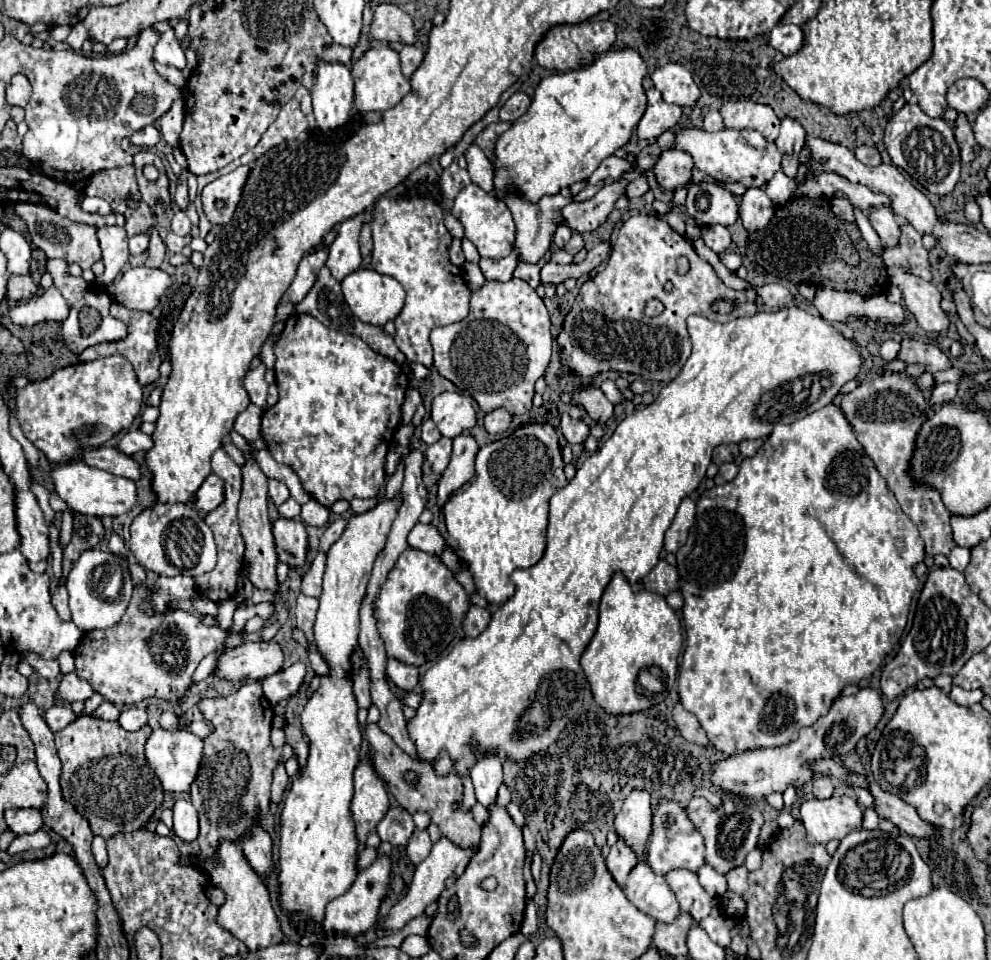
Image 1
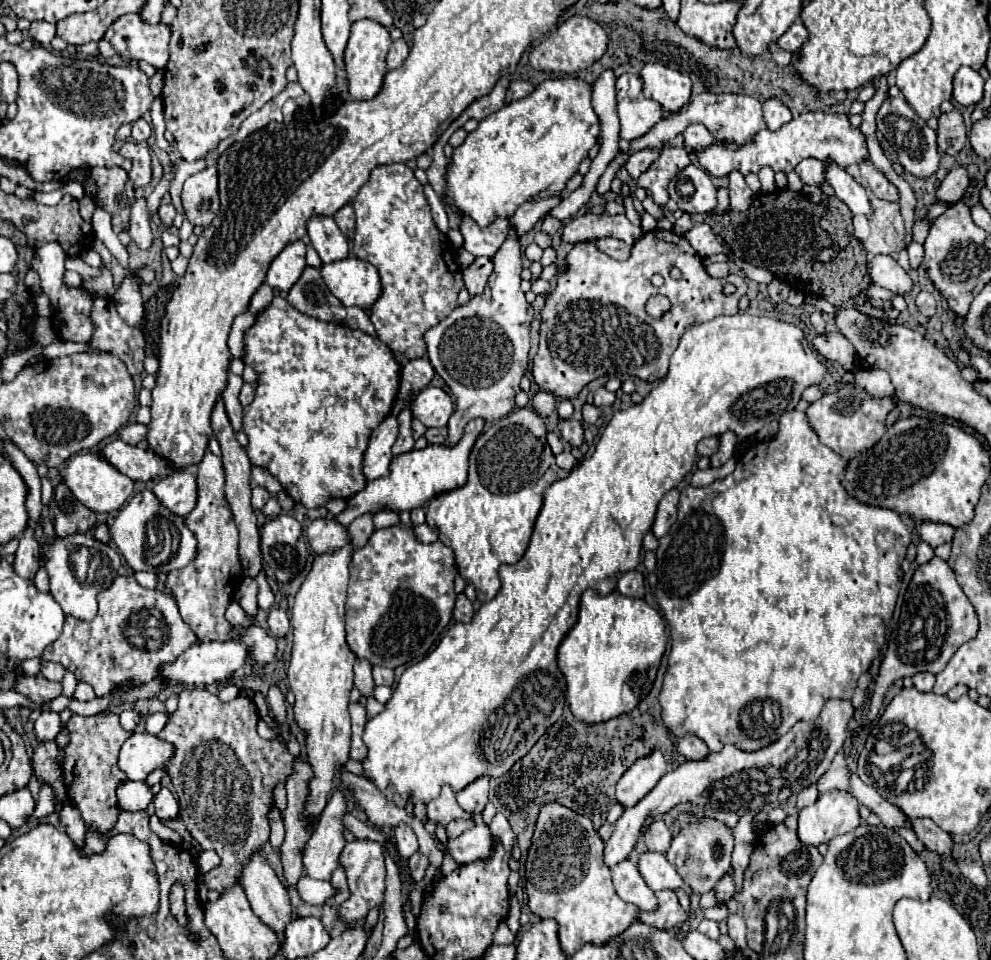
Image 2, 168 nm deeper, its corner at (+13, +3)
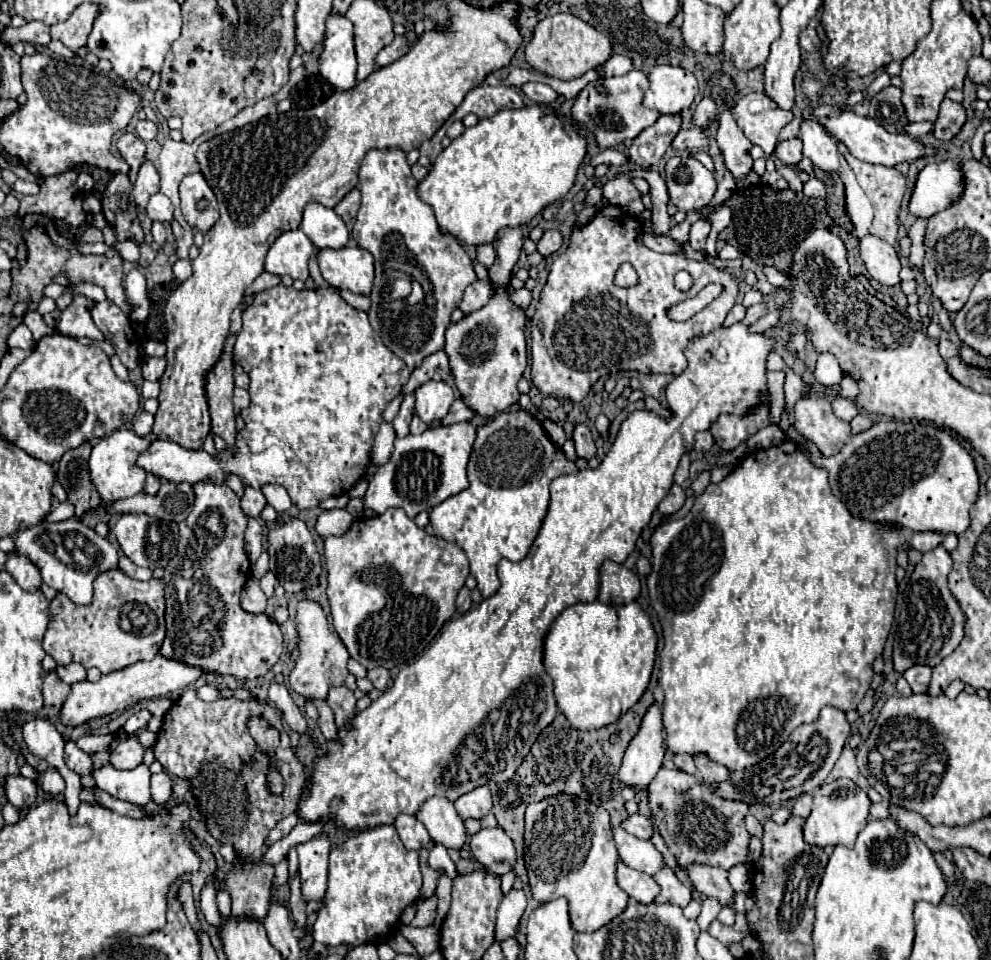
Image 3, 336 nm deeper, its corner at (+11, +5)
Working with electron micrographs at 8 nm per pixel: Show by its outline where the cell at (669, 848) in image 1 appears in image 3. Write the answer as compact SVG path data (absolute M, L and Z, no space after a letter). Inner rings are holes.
M631 814L631 816L627 816L627 818L621 822L621 826L623 826L629 834L633 834L633 836L637 836L637 838L649 840L651 834L653 834L653 824L651 824L651 820L647 820L647 818L641 816L641 814Z

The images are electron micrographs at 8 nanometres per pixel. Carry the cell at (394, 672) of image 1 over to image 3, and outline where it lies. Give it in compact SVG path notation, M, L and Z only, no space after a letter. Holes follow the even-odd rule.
M373 668L367 672L367 678L371 680L375 690L385 690L387 682L389 682L389 672L385 668Z

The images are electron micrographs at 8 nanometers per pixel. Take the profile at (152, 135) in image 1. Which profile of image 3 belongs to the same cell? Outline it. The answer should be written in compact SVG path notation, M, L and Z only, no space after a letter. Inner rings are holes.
M141 120L137 122L137 134L141 140L153 140L157 136L157 126L151 120Z

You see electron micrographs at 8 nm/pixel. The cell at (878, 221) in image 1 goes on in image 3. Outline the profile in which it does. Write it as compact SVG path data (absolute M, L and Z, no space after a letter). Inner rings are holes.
M803 118L799 128L799 138L803 142L803 156L807 156L817 168L837 174L843 172L837 154L837 144L817 120Z

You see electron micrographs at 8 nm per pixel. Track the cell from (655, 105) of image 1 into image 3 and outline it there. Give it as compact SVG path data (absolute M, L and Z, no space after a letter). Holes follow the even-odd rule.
M631 70L623 76L611 76L611 78L601 78L601 80L589 82L577 94L577 98L571 106L571 118L581 130L595 136L595 140L601 148L613 148L627 138L633 140L639 136L639 132L643 132L647 126L655 124L659 118L657 110L649 110L643 106L643 94L645 94L647 86L649 86L647 76L639 70Z

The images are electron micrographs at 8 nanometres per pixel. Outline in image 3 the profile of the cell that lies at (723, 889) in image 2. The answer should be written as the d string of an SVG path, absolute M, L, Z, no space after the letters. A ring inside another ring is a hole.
M705 898L703 900L703 910L701 910L699 918L697 918L697 924L701 926L701 930L707 930L709 928L709 924L717 918L717 914L719 914L721 908L723 906L717 900L713 900L713 898Z

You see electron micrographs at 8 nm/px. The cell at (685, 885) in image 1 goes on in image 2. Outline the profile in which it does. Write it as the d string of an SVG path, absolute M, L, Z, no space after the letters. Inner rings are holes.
M645 852L639 858L637 868L639 868L641 876L645 878L645 882L649 884L649 888L655 890L655 892L659 892L659 890L679 890L679 888L689 892L689 886L683 882L679 872L667 862L665 854Z

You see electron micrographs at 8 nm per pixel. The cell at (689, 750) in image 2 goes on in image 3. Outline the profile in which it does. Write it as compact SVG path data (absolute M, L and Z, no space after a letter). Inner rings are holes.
M697 754L695 756L695 764L699 770L699 776L707 782L707 784L721 784L725 780L729 780L729 770L725 766L715 764L713 760L709 760L705 754Z

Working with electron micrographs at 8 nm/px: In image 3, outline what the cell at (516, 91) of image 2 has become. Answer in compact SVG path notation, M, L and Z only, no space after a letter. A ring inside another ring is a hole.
M527 82L521 90L537 104L553 104L557 100L557 92L543 82Z

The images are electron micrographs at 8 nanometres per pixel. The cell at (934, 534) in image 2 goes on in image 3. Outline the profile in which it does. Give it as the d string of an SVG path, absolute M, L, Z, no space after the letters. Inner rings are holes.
M915 532L909 540L909 548L915 548L919 552L929 552L935 546L939 546L941 540L943 540L943 536L937 532Z

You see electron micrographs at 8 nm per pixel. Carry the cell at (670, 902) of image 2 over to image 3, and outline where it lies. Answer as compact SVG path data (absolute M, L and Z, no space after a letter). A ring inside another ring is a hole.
M663 866L661 872L653 874L653 878L661 886L661 894L655 898L655 902L669 902L669 904L677 904L681 908L685 908L689 904L689 900L691 900L689 886L683 884L669 866Z

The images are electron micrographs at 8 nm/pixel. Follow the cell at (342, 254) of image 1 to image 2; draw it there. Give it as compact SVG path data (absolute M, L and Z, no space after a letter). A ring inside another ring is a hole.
M313 216L307 222L307 236L313 248L317 250L321 264L343 260L349 254L347 238L341 234L339 226L329 216Z

